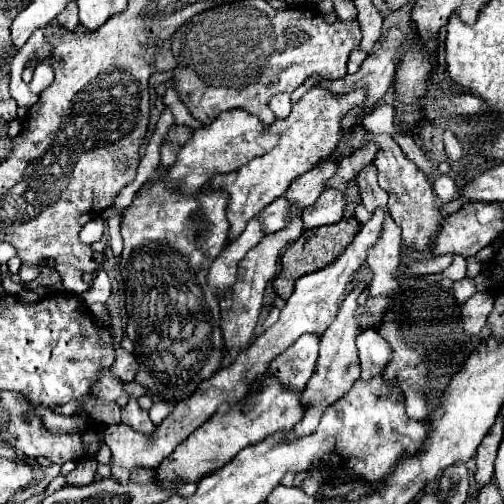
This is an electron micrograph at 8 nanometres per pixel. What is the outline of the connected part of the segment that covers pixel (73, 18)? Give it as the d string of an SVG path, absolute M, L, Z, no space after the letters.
M69 4L69 8L65 12L61 12L59 16L59 24L65 26L67 30L77 30L81 24L79 24L79 16L77 16L77 6L75 4Z

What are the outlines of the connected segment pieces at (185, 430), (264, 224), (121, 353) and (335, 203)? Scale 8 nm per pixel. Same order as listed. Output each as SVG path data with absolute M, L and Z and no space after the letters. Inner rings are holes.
M383 208L375 210L373 218L367 224L363 224L363 230L357 232L353 242L347 246L347 250L333 264L329 264L323 270L301 276L295 282L293 296L287 300L285 308L281 310L279 320L269 330L265 330L261 336L257 336L253 340L253 344L249 344L249 350L241 352L241 356L237 356L237 360L233 364L221 368L221 372L215 372L209 380L201 382L201 388L197 388L197 394L193 394L193 398L183 400L181 404L177 404L175 410L157 426L157 430L151 438L147 438L145 434L133 432L125 424L107 426L105 444L113 452L113 458L111 458L113 476L117 480L121 480L121 484L129 484L129 470L133 470L137 466L155 470L165 458L169 458L173 454L173 450L191 432L195 432L201 424L205 424L217 412L217 406L235 404L235 402L243 400L247 396L247 392L251 390L251 384L267 374L271 360L275 356L279 356L281 352L285 352L301 334L307 334L307 332L321 334L321 332L325 332L325 328L329 328L329 324L335 320L337 310L341 306L341 300L343 300L347 288L351 286L351 280L353 280L351 276L355 276L359 266L365 264L367 250L377 242L379 234L381 234L383 218L385 218L385 210Z
M277 198L275 202L271 202L257 218L261 218L261 228L265 228L265 232L277 232L279 228L285 226L285 214L287 214L289 202L287 198Z
M115 344L115 361L111 370L123 380L123 382L133 382L137 376L137 358L131 352L125 352L119 344Z
M327 188L325 192L321 192L317 202L303 212L303 226L305 230L311 230L325 224L335 224L343 218L343 210L345 210L343 194L339 190Z

